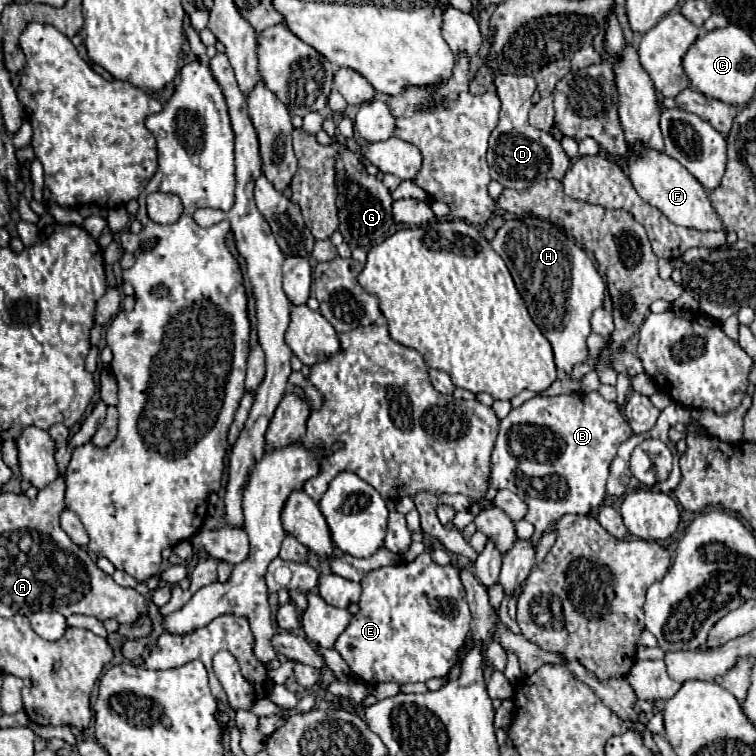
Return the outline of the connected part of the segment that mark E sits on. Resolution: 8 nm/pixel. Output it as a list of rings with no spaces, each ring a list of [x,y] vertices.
[[[434,545],[426,547],[422,555],[418,555],[410,563],[380,567],[370,571],[362,579],[362,597],[358,601],[360,611],[352,615],[344,633],[336,639],[334,649],[348,663],[354,677],[374,687],[376,683],[426,683],[432,677],[446,677],[450,667],[454,665],[454,657],[458,649],[464,645],[468,627],[470,627],[470,611],[464,599],[464,585],[460,581],[458,565],[438,565],[430,551]]]

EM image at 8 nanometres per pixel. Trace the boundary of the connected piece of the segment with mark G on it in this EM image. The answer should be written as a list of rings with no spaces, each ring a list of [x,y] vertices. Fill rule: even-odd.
[[[320,131],[316,135],[320,145],[332,145],[332,143],[342,143],[344,149],[336,155],[336,189],[338,189],[338,197],[336,197],[336,207],[338,207],[338,231],[342,233],[344,241],[350,247],[360,247],[364,251],[368,251],[370,247],[374,247],[376,243],[382,243],[394,227],[392,221],[392,197],[390,191],[382,185],[382,181],[378,181],[374,175],[368,175],[364,163],[350,151],[346,149],[346,143],[342,137],[330,137],[324,131]]]

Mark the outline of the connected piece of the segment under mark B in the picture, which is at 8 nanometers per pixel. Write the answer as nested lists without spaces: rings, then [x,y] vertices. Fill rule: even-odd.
[[[598,391],[592,393],[570,393],[558,397],[532,397],[520,407],[512,409],[502,421],[498,439],[492,451],[488,485],[494,489],[514,491],[526,505],[526,521],[534,525],[532,539],[540,539],[548,523],[558,521],[566,513],[586,515],[590,509],[598,507],[604,499],[604,487],[608,479],[608,467],[616,455],[616,447],[632,435],[622,411],[616,403],[606,401]]]

